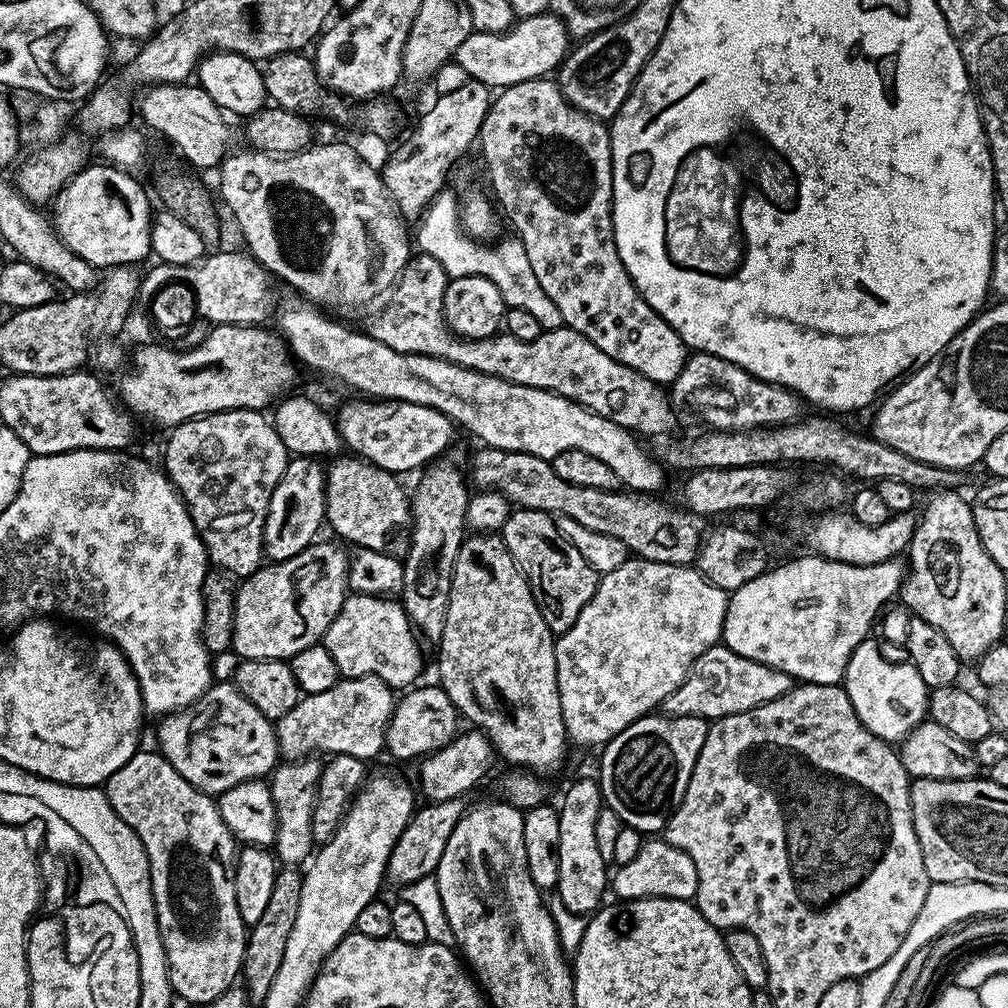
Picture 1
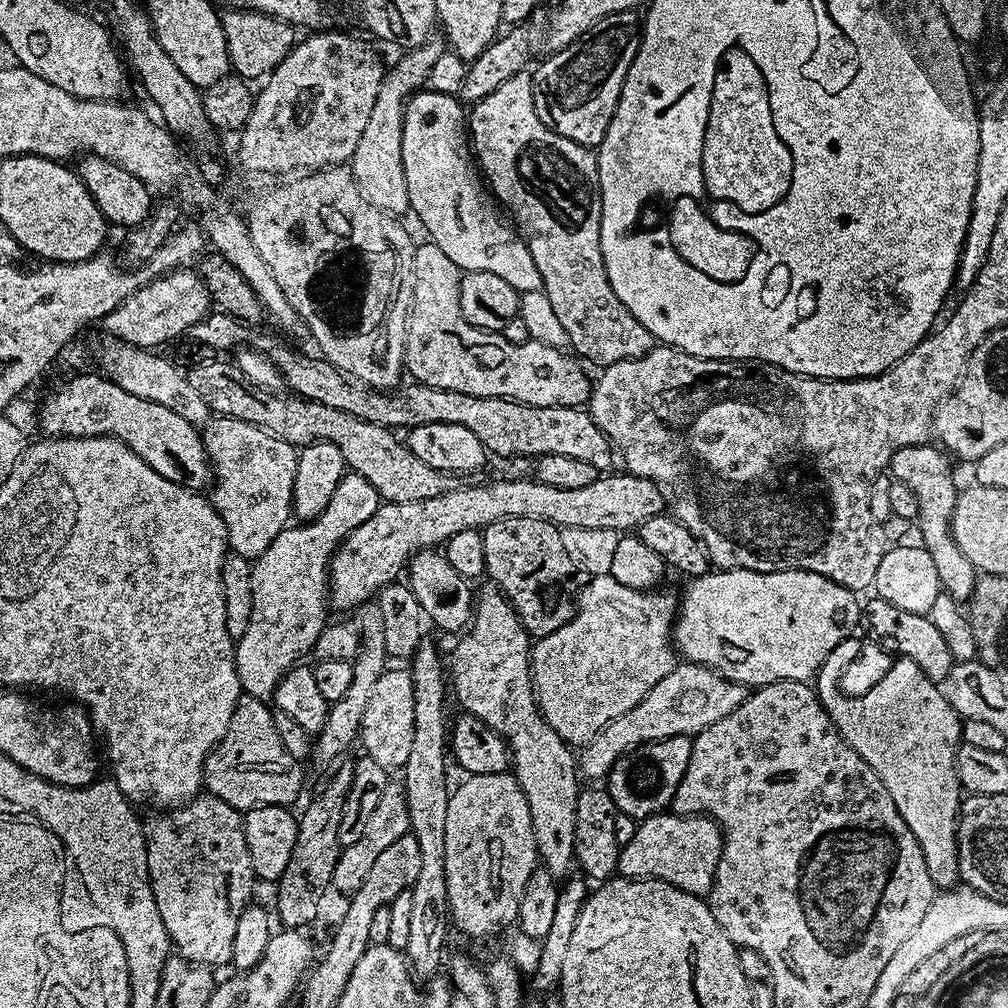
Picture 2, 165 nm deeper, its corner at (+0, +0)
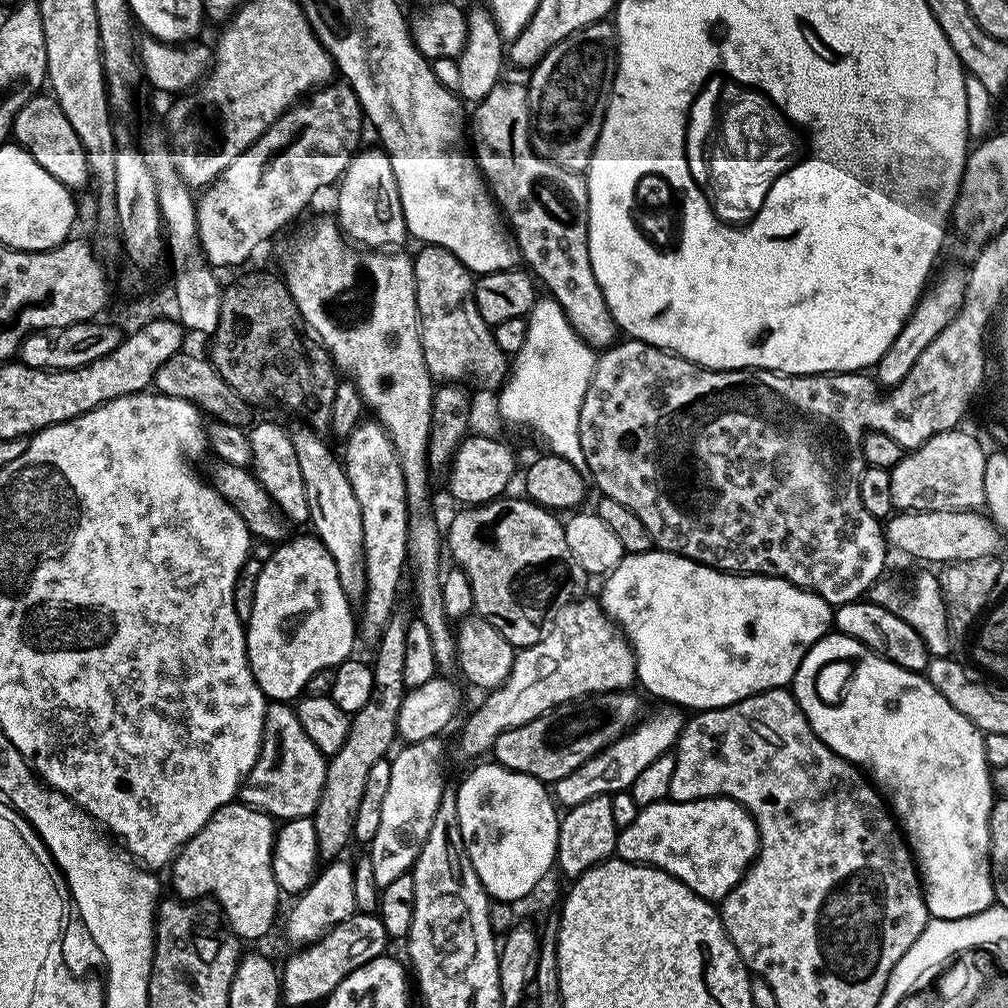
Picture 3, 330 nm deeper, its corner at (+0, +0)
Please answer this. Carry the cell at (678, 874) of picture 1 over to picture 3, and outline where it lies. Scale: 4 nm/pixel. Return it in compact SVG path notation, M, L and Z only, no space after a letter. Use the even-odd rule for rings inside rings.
M708 796L704 800L660 801L659 804L645 804L637 811L630 826L619 829L616 837L615 855L630 864L642 864L649 868L660 868L681 880L691 892L697 892L709 902L723 901L735 884L744 877L756 853L760 851L760 835L752 816L744 805L728 796Z

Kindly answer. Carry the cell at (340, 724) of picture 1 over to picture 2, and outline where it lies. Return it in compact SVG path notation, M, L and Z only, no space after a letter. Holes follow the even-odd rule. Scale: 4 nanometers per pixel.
M400 666L389 667L378 678L366 714L360 723L359 739L364 740L363 751L374 762L389 770L403 769L406 758L410 758L410 746L414 743L414 686L412 673Z

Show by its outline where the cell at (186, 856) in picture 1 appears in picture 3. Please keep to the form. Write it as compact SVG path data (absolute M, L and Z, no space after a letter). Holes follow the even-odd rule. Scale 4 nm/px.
M233 802L222 806L186 842L170 865L172 872L172 888L181 900L199 900L208 898L215 900L227 927L231 928L241 941L260 940L272 928L276 920L276 907L280 904L282 893L274 878L274 866L272 865L272 847L276 841L276 830L278 824L268 813L260 811L259 808L249 808L243 802Z

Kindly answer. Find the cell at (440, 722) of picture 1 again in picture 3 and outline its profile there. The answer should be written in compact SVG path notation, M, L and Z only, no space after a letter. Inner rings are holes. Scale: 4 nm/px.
M632 690L595 692L592 696L559 704L546 714L526 722L526 726L498 734L490 749L491 755L496 755L493 756L495 763L515 772L530 774L535 780L555 782L566 778L566 774L578 770L578 766L625 736L628 729L637 723L641 715L640 700L634 693Z

